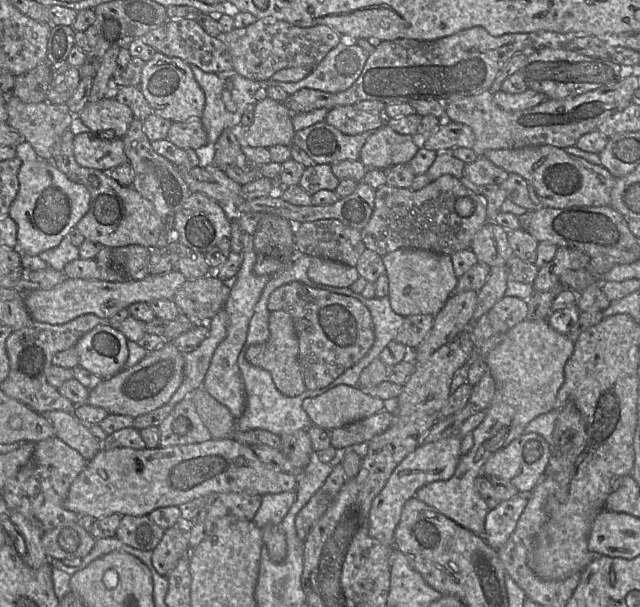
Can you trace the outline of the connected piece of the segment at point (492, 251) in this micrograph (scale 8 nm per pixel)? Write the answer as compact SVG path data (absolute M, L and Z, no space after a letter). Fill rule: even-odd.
M486 222L476 233L470 249L478 261L494 266L505 266L507 260L515 255L507 238L507 230L496 222Z

